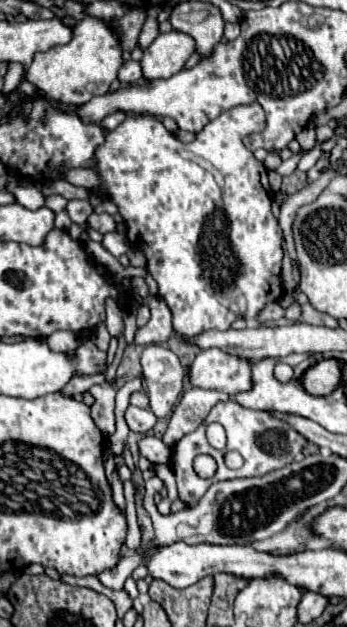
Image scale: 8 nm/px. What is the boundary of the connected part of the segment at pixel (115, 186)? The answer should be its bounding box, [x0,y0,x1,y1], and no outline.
[94,104,284,336]

